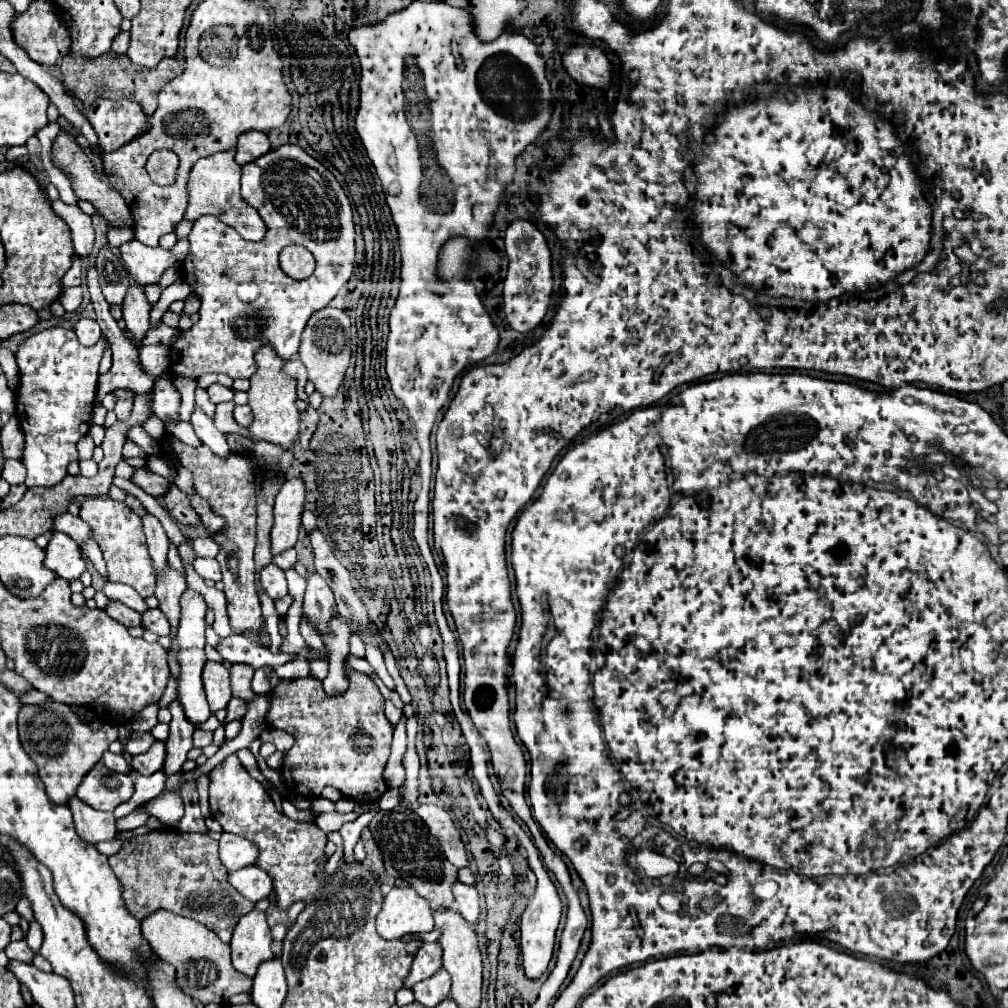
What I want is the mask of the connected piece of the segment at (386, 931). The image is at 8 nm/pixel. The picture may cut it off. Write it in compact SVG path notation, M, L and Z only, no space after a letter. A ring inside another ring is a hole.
M394 886L376 918L376 930L386 940L398 940L402 934L430 932L434 928L428 900L416 894L414 888Z

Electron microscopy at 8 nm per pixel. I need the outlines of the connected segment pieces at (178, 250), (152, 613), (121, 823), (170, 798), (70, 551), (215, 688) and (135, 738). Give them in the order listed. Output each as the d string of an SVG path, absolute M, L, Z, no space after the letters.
M186 238L178 240L172 250L148 248L138 240L130 240L130 242L122 244L118 250L120 250L120 258L122 258L128 274L138 284L158 282L166 268L182 266L182 262L184 262L184 258L188 254Z
M158 608L142 612L142 628L150 630L158 636L168 636L168 632L170 632L170 624L166 622L166 616Z
M134 811L131 814L116 820L117 831L132 830L146 825L149 815L145 812Z
M166 792L162 796L156 796L150 802L146 802L144 808L150 814L154 814L162 824L176 824L178 818L182 818L182 810L184 810L178 792Z
M62 532L52 534L52 538L46 546L44 564L46 564L46 568L50 568L58 576L62 576L64 580L78 578L86 570L80 546L76 542L70 542L70 538L66 538L66 534L62 534Z
M206 660L204 670L202 670L202 682L204 682L204 692L206 700L212 712L226 708L230 700L230 676L228 670L212 660Z
M134 732L134 734L130 736L130 740L128 740L126 750L128 750L132 756L136 756L136 754L142 754L142 752L150 750L156 742L158 742L158 740L156 740L150 732Z

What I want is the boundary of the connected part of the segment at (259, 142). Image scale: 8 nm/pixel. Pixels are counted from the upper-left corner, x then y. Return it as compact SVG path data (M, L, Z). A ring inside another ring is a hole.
M252 130L252 132L244 132L238 136L238 144L236 144L236 162L248 164L256 158L260 158L262 154L266 154L270 150L270 142L268 136L264 132Z

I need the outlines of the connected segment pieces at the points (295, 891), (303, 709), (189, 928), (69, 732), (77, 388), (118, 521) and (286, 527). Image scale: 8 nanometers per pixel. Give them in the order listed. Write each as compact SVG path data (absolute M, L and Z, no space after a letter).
M232 754L210 772L210 810L222 824L224 832L244 836L252 840L260 856L256 866L266 870L274 884L276 908L288 910L294 902L310 902L324 886L324 866L328 862L324 854L326 834L312 822L296 822L286 818L270 800L264 786L250 778L248 770Z
M344 664L344 676L348 690L336 696L328 696L322 680L314 676L278 680L274 690L264 694L270 702L266 726L294 736L294 746L280 768L288 792L318 798L326 786L334 786L346 798L370 804L388 788L382 772L390 756L394 728L384 716L384 698L374 680L348 664Z
M168 910L152 912L142 920L142 936L166 964L176 968L178 988L202 1004L228 1004L232 994L252 990L252 978L232 966L230 946L224 944L212 930L190 918L174 916Z
M54 700L42 706L24 704L18 714L18 730L22 748L38 766L38 776L46 786L48 800L64 806L72 796L76 796L82 778L102 758L108 744L118 738L116 726L104 724L100 730L90 730L66 704L58 704Z
M50 328L32 334L26 338L16 350L16 364L20 370L20 384L18 384L18 398L16 410L22 432L26 436L26 448L22 456L22 464L28 470L26 486L54 486L66 476L66 466L72 460L78 460L76 442L88 434L92 426L92 410L96 398L96 382L98 382L98 364L102 360L104 350L110 348L110 338L100 336L94 346L82 346L72 328Z
M86 498L80 506L80 518L90 524L94 538L108 564L108 580L132 586L142 598L154 594L156 578L150 570L150 556L142 530L142 520L124 504L112 498Z
M298 478L286 480L274 502L274 524L270 532L272 556L294 548L300 532L300 516L304 510L304 484Z

